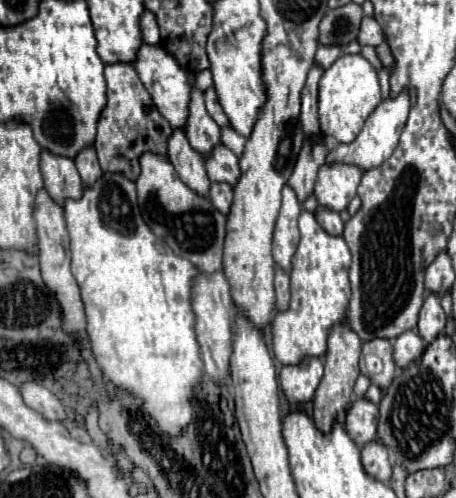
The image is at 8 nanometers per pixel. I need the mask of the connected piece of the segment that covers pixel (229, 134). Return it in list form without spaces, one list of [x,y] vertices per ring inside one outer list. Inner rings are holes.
[[[224,126],[224,128],[222,128],[222,144],[224,144],[226,148],[232,148],[232,152],[236,152],[236,156],[242,154],[244,142],[246,142],[246,138],[240,136],[234,128],[230,128],[230,126]]]

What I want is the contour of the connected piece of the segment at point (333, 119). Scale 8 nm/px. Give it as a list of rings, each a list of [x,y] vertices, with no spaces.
[[[342,54],[330,68],[324,70],[320,78],[320,96],[318,96],[318,114],[320,128],[326,136],[336,138],[338,142],[352,142],[368,114],[380,104],[380,84],[374,66],[360,54]]]

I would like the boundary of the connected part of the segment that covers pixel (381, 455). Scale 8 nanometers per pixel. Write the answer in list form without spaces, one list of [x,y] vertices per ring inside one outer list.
[[[368,442],[362,448],[362,466],[368,474],[376,476],[382,482],[388,482],[392,476],[392,462],[388,450],[380,442]]]

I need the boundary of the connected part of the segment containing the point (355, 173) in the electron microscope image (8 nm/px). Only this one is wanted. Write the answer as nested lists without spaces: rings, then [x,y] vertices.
[[[324,162],[318,170],[316,188],[314,188],[314,196],[318,204],[328,206],[336,212],[344,210],[352,200],[352,196],[356,196],[356,188],[362,180],[362,174],[364,170],[352,164]]]

